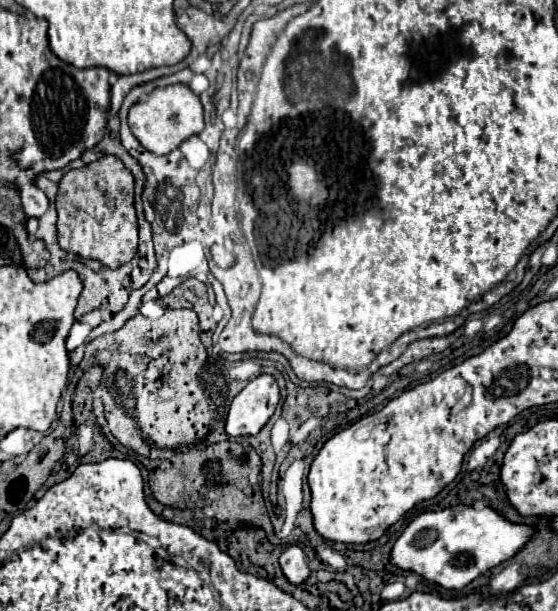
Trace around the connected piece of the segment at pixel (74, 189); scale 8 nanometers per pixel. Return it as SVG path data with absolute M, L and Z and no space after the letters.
M105 155L97 165L99 175L103 175L103 187L97 183L95 169L91 169L91 165L71 169L59 181L55 201L59 213L59 245L83 259L97 259L109 269L117 269L137 253L139 225L135 215L135 179L115 155Z

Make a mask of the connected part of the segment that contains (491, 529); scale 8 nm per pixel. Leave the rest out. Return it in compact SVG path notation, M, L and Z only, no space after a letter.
M457 505L443 511L425 511L413 519L395 541L391 561L445 589L463 589L485 571L517 555L535 531L533 525L511 523L493 507L475 509L471 505Z

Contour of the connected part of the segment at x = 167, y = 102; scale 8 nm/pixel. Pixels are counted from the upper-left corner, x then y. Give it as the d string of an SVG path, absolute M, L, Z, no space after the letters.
M169 85L155 89L129 109L129 127L135 139L155 155L167 155L177 149L187 137L197 135L203 129L203 105L199 97L187 85Z

